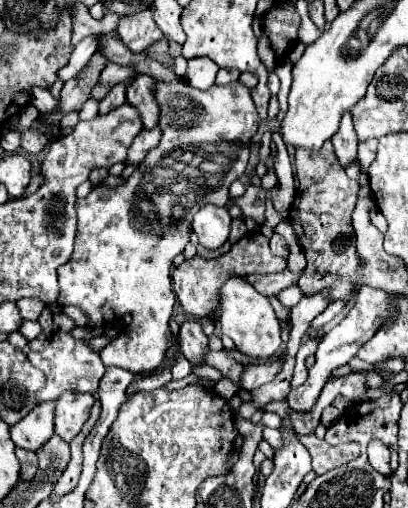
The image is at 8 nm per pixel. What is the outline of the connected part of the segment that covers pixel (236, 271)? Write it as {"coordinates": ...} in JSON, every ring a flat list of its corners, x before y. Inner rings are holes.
{"coordinates":[[259,231,247,233,243,239,235,243,237,247,231,247,229,253,225,253,219,259,203,259,195,255,189,261,183,261,173,271,173,291,181,303,181,307,193,315,193,317,205,317,213,307,219,305,219,289,223,283,233,275,247,275,247,273,279,273,287,267,287,261,283,257,275,257,269,251,269,241]]}

